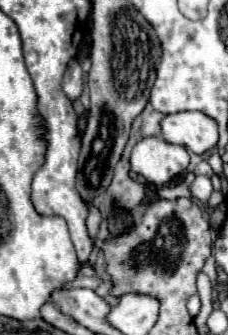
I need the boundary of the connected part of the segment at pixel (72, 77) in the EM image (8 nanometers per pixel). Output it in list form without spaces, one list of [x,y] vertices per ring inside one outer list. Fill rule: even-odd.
[[[77,59],[71,61],[71,65],[69,65],[67,73],[65,73],[63,91],[65,91],[65,95],[67,95],[71,101],[79,99],[79,95],[81,95],[81,91],[83,91],[83,73],[81,73],[81,65],[79,65]]]

